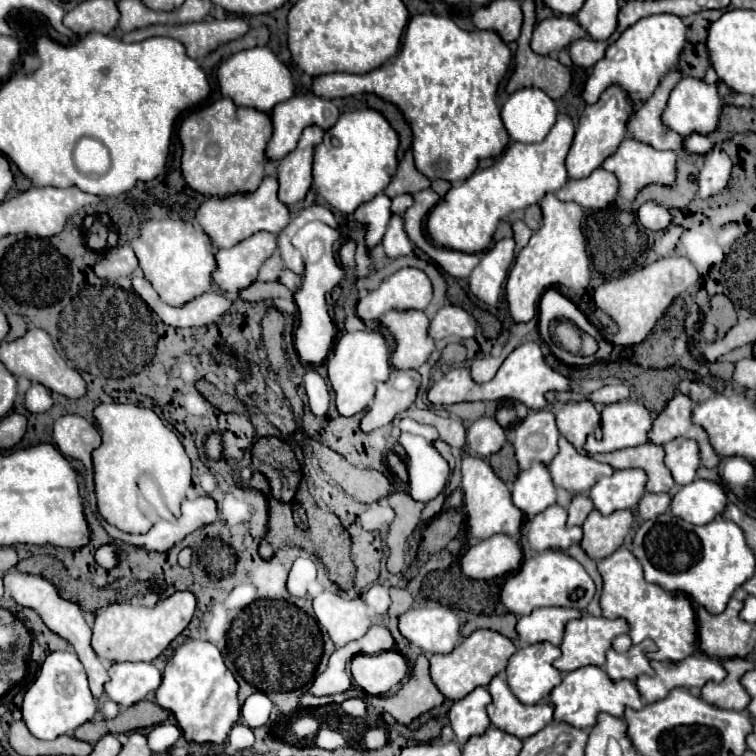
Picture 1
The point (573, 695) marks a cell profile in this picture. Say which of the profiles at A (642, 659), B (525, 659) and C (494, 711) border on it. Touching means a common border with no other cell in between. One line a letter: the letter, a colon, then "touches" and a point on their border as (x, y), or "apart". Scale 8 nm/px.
A: touches (616, 680)
B: touches (554, 686)
C: touches (552, 708)

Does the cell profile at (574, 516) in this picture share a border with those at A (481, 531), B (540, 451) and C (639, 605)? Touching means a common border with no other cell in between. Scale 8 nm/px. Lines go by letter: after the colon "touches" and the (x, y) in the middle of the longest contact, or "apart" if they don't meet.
A: apart
B: apart
C: apart

